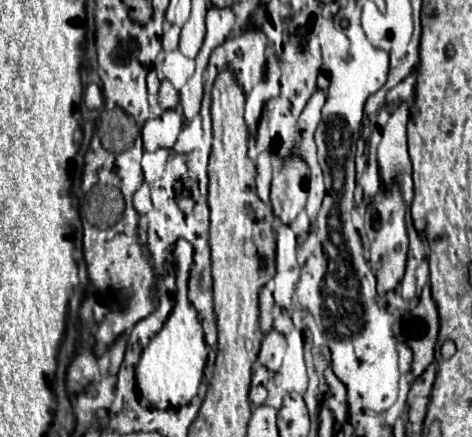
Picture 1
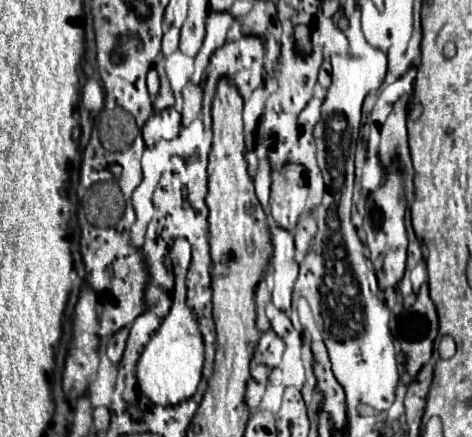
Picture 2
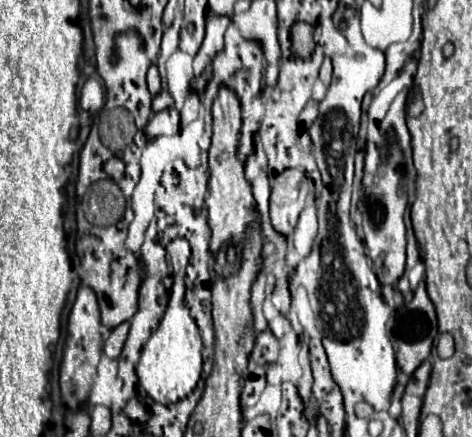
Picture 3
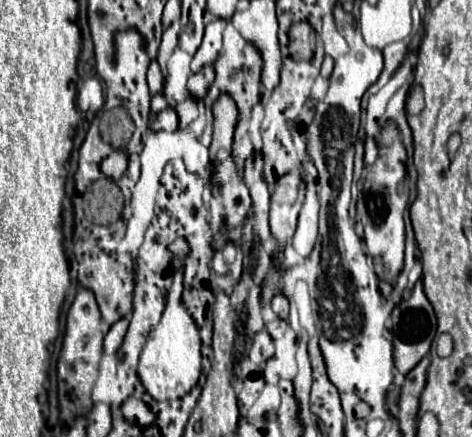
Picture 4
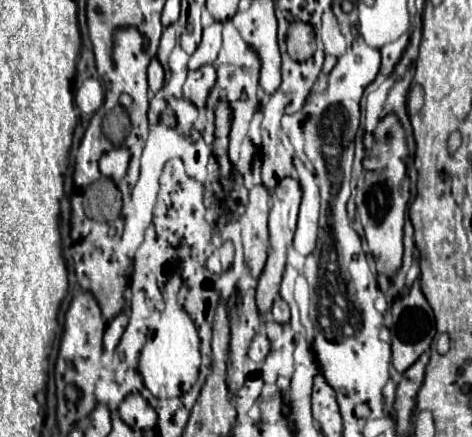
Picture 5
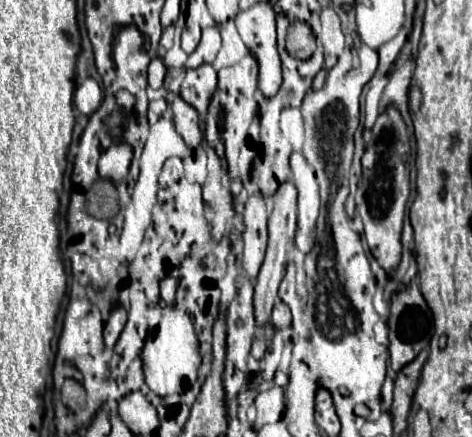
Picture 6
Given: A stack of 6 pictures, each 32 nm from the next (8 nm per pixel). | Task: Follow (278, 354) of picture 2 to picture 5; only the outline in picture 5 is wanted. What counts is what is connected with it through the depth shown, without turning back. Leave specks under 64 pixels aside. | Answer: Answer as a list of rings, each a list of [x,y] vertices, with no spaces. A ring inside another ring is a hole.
[[[260,334],[260,336],[254,336],[250,348],[248,348],[248,356],[256,362],[264,362],[266,356],[272,352],[272,344],[268,340],[266,334]]]

